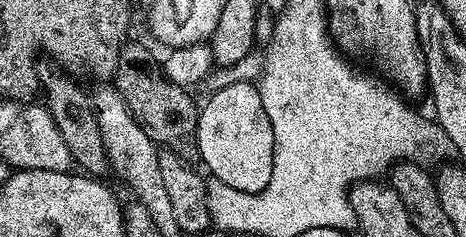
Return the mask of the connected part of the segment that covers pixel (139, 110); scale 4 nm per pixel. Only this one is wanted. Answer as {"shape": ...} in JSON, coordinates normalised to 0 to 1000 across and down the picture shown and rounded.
{"shape":[[[268,181],[258,211],[258,266],[245,291],[245,363],[253,397],[270,430],[279,481],[300,511],[305,549],[326,582],[339,616],[371,641],[397,684],[423,671],[421,553],[429,456],[412,426],[412,388],[363,354],[358,316],[326,257],[326,219],[309,186]]]}

